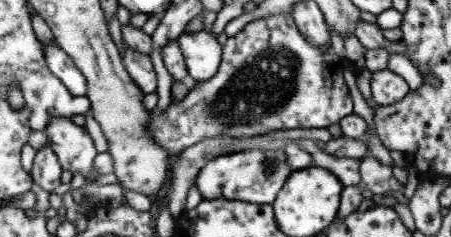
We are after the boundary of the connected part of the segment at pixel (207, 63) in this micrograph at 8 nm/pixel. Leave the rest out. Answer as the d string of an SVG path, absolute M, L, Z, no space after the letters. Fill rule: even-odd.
M181 33L177 38L189 74L189 81L210 80L220 66L222 44L213 33Z

